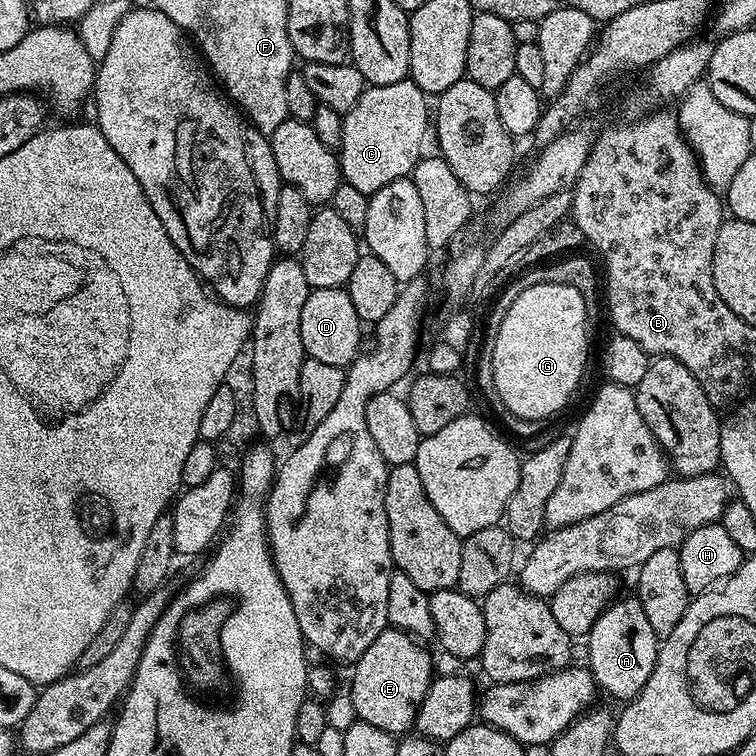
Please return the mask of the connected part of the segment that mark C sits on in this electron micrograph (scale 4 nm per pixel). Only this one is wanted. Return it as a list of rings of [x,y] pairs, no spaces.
[[[405,78],[389,84],[373,84],[365,87],[364,93],[354,102],[349,112],[343,113],[344,133],[342,146],[338,150],[340,175],[343,183],[362,190],[362,194],[371,196],[395,180],[411,177],[414,166],[420,159],[424,148],[424,135],[430,132],[430,100],[411,78]]]

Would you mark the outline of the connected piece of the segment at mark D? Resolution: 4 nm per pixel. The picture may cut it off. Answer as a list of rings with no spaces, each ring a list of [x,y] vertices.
[[[347,287],[314,288],[309,291],[306,306],[302,306],[302,346],[307,359],[347,369],[362,352],[360,328],[362,321],[354,310],[354,302],[350,302]]]

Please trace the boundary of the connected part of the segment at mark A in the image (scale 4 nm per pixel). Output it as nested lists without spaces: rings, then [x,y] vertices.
[[[629,594],[625,600],[620,598],[609,604],[588,631],[586,643],[586,664],[601,693],[609,692],[619,702],[627,702],[640,693],[642,686],[646,686],[646,678],[650,678],[656,665],[658,637],[646,619],[646,610],[642,610],[635,595]]]

